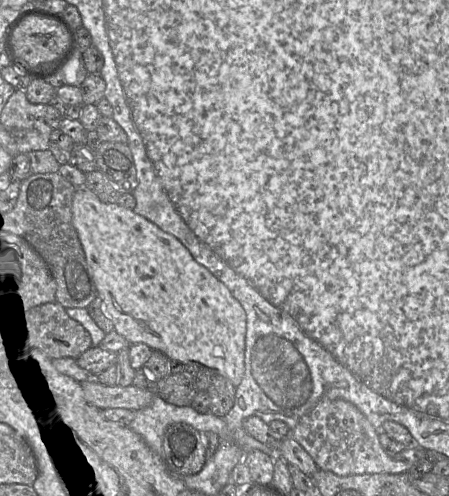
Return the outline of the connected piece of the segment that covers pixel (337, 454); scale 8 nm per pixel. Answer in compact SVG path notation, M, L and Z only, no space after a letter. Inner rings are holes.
M321 399L291 430L291 437L309 453L318 469L332 472L338 476L408 473L415 469L419 460L426 458L426 450L415 445L407 446L398 454L387 453L380 444L378 431L365 415L354 404L343 399Z

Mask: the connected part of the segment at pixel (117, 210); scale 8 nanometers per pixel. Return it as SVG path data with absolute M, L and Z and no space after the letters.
M77 186L72 202L72 223L83 248L87 264L92 272L97 295L102 301L104 311L111 319L114 330L122 335L130 344L143 343L152 350L165 354L169 359L182 363L195 363L212 373L218 373L236 387L244 375L244 354L246 335L246 314L240 303L229 290L218 281L206 268L198 264L188 250L173 235L163 231L147 218L137 214L132 209L122 207L116 203L104 203L87 187Z

